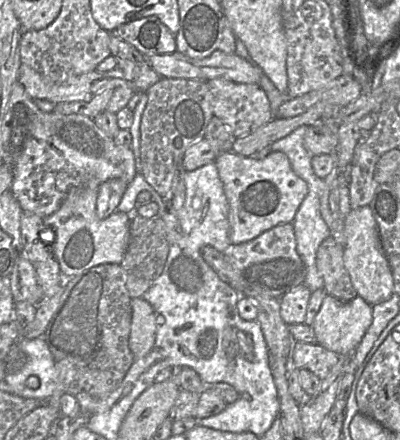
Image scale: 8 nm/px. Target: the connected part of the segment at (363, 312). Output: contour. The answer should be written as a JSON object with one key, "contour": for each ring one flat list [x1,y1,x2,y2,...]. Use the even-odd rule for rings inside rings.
{"contour":[[327,294,311,325,316,343,339,356,353,354,372,323,372,312,372,306,359,295,350,301,341,301]]}

